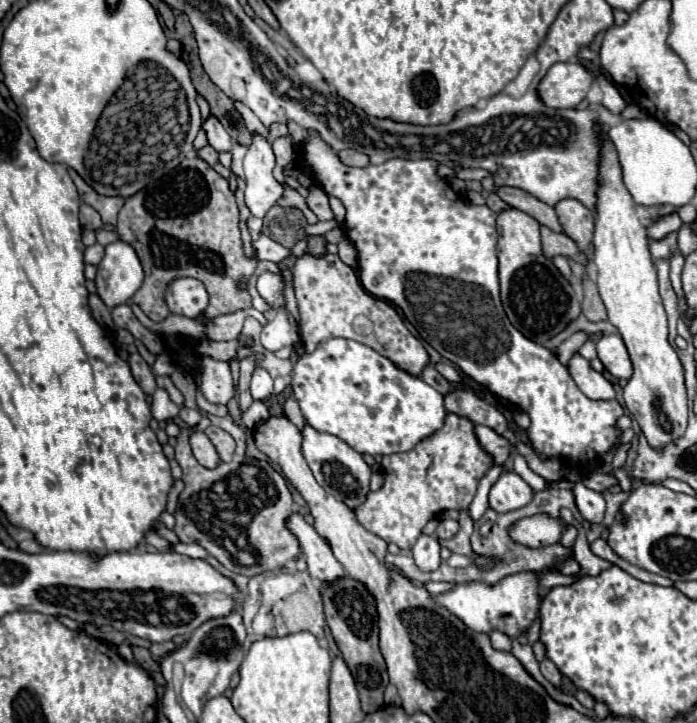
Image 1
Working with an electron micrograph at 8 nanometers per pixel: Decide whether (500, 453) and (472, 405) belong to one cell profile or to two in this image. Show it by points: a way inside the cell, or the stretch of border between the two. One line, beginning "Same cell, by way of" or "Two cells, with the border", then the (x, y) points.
Two cells, with the border (476, 425), (489, 426), (489, 428), (493, 428), (493, 430), (495, 430), (497, 434), (503, 435)

